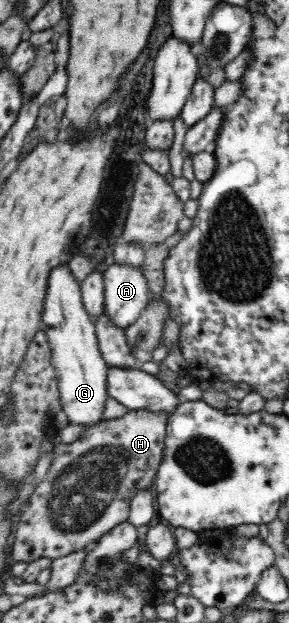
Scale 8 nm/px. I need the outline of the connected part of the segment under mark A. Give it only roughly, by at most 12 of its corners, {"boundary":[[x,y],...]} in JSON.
{"boundary":[[139,268],[104,272],[104,313],[127,331],[147,307]]}

